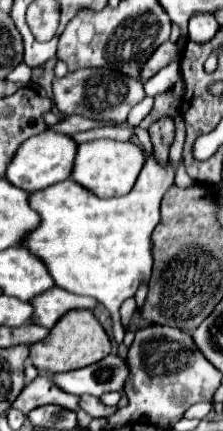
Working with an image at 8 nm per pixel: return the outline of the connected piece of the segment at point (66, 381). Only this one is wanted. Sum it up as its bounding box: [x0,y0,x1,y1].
[53,353,129,397]

